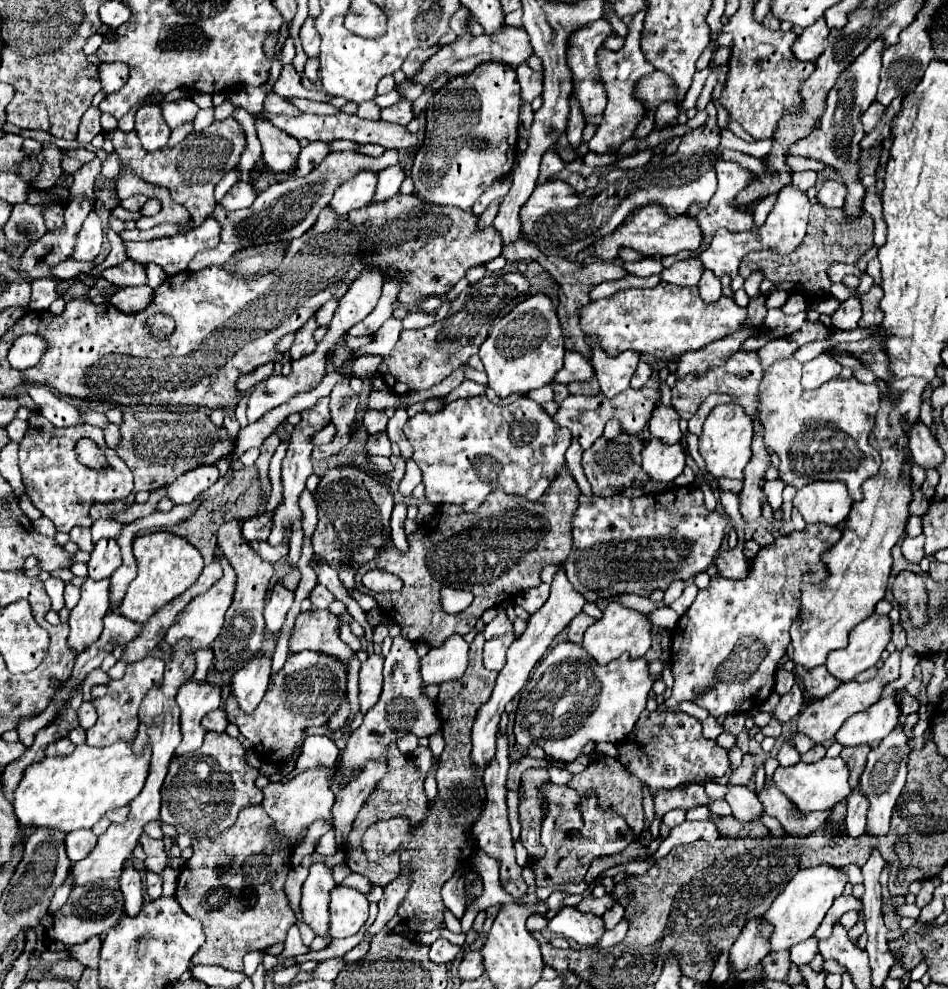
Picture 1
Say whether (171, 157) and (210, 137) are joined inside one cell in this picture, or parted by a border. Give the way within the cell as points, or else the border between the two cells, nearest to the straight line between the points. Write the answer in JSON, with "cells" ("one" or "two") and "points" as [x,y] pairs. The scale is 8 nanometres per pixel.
{"cells":"one","points":[[192,154]]}

